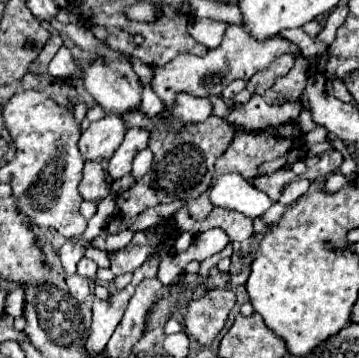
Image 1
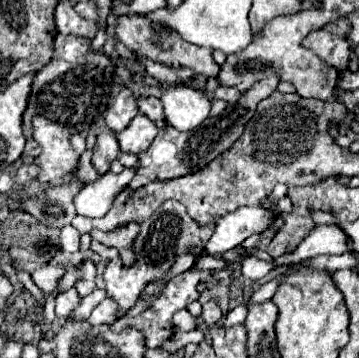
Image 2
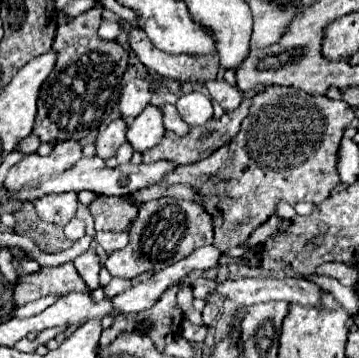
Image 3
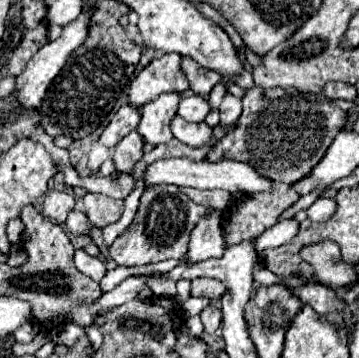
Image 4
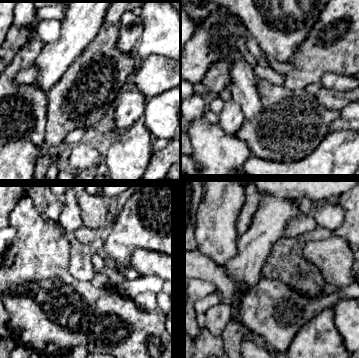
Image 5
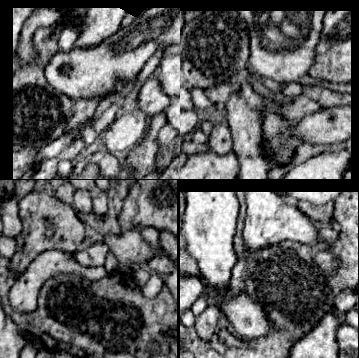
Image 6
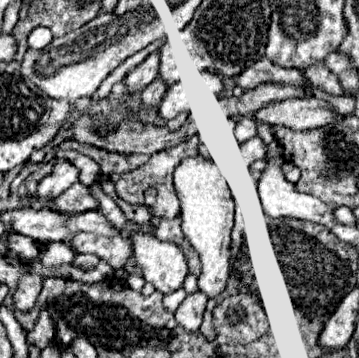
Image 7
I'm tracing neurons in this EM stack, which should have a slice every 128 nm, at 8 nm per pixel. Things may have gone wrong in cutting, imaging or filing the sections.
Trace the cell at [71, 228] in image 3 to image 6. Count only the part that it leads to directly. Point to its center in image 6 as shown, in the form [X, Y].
[82, 202]

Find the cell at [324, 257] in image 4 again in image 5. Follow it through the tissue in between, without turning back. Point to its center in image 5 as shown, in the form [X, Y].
[334, 258]

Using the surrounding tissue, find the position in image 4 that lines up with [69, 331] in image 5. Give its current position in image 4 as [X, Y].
[78, 324]

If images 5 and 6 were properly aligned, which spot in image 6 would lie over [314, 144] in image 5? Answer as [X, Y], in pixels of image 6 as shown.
[304, 159]

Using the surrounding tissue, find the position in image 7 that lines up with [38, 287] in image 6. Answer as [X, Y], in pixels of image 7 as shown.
[34, 289]

